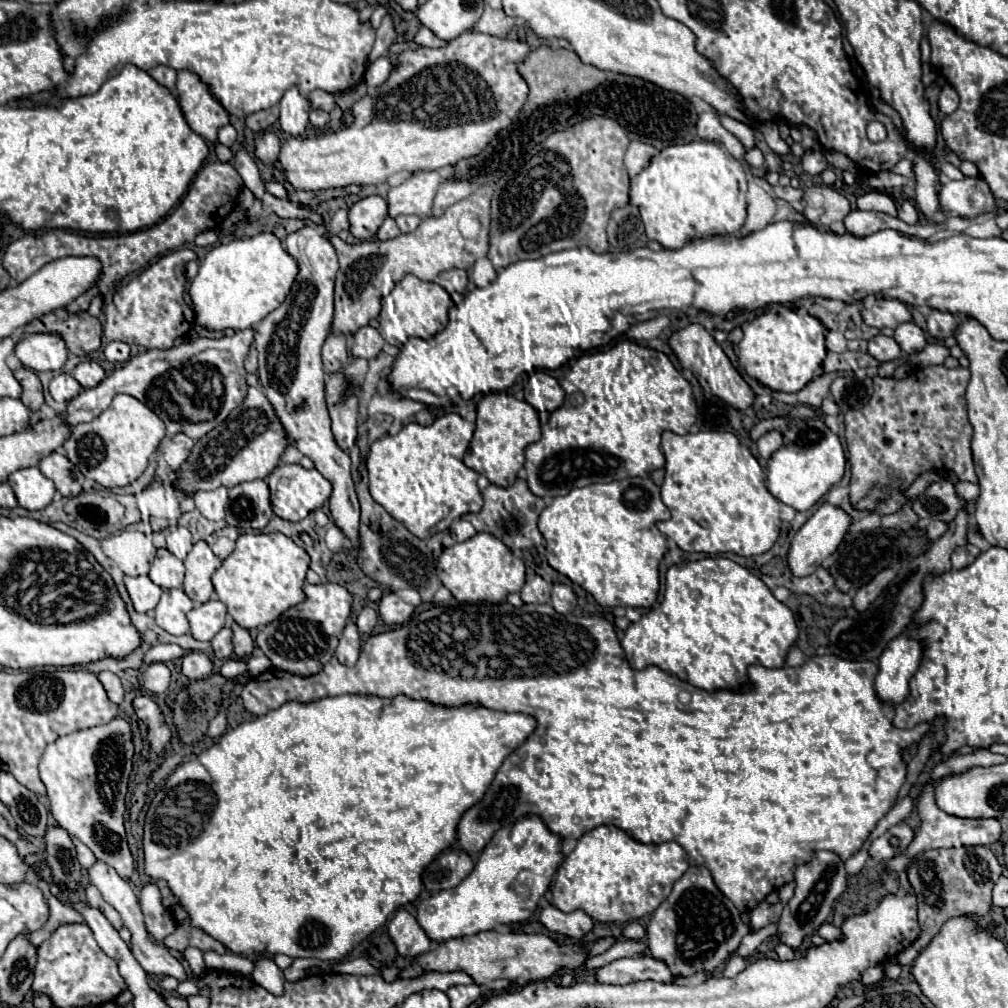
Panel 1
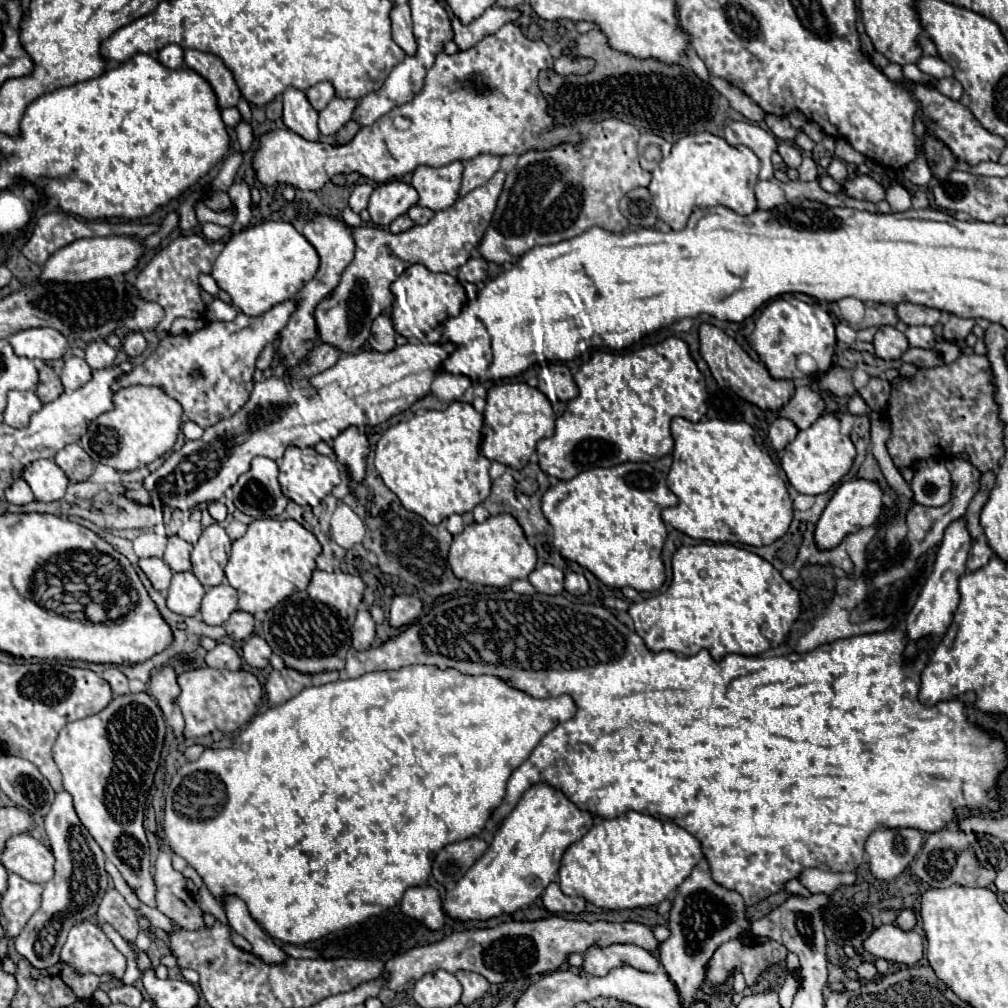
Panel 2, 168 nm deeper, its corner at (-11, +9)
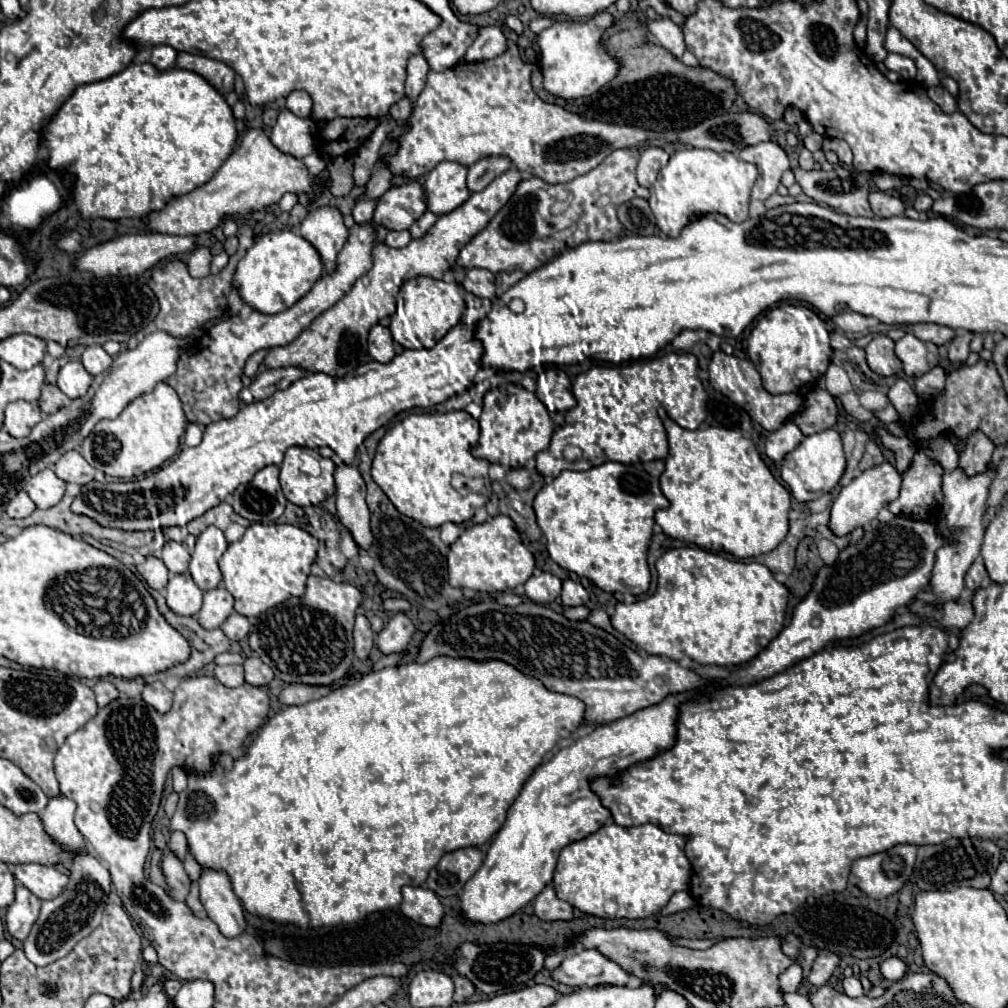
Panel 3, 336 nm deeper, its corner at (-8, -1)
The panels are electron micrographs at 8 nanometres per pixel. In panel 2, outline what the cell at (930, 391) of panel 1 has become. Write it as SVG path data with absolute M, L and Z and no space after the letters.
M960 355L950 365L938 365L932 369L918 369L918 373L912 379L896 377L892 381L892 395L888 401L888 421L892 427L892 435L886 441L888 453L896 467L912 467L916 461L938 457L944 453L942 449L958 451L958 455L966 453L970 463L980 471L996 471L1002 457L1004 457L1004 445L1002 445L1002 425L996 413L996 403L992 401L992 383L990 383L990 363L984 355Z

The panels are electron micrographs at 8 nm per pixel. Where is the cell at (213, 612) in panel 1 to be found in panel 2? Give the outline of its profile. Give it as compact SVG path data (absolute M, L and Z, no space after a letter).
M228 583L210 587L202 599L202 619L206 625L224 625L224 621L238 609L238 595Z

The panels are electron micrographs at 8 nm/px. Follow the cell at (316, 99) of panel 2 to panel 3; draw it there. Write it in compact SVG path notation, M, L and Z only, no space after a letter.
M291 91L285 99L285 109L289 109L291 113L295 113L297 117L309 117L311 115L311 107L313 101L309 99L309 95L305 91Z

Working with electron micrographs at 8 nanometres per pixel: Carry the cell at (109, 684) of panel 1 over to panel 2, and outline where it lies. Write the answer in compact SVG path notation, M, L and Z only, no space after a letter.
M108 667L108 669L102 673L102 677L110 683L114 695L126 695L126 693L130 693L130 691L128 691L128 677L126 677L120 669Z

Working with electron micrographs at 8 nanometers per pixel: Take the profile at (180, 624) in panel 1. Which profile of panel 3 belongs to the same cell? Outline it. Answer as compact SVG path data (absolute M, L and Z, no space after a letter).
M189 573L169 577L169 583L165 587L165 599L167 605L177 611L177 615L197 615L197 611L201 609L201 597L203 591L193 583L193 577Z

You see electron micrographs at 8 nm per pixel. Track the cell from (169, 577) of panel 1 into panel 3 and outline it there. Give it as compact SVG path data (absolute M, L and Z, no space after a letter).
M167 541L163 547L163 563L171 573L185 573L189 569L191 555L183 543L177 541Z

